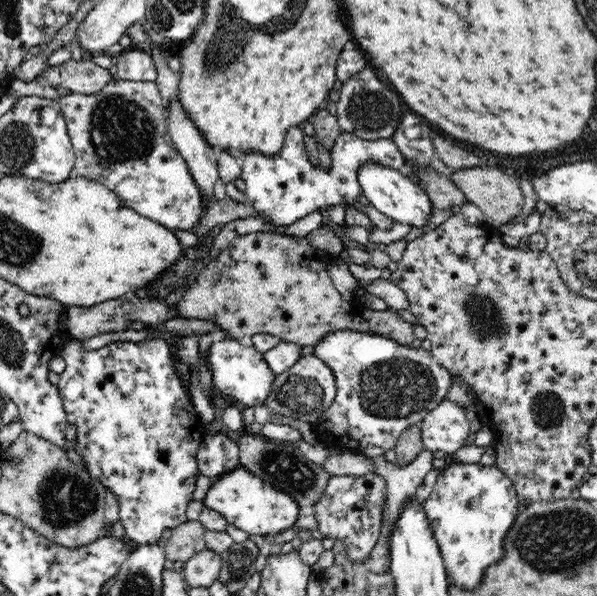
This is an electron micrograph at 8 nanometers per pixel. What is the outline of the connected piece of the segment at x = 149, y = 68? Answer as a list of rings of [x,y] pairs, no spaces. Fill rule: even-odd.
[[[133,47],[123,51],[115,58],[117,72],[115,79],[135,82],[155,82],[157,67],[150,53],[141,47]]]

